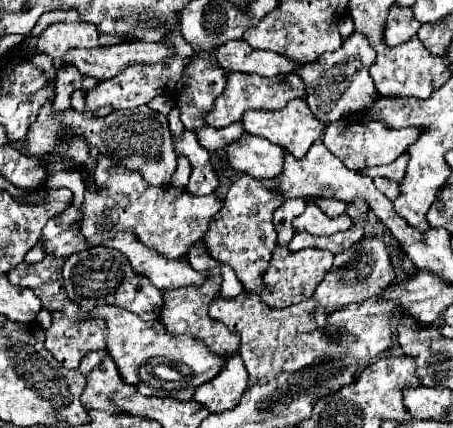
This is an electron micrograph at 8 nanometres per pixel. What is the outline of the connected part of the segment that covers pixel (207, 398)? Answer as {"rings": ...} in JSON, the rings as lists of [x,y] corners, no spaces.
{"rings":[[[233,354],[231,358],[225,360],[225,366],[213,380],[201,384],[195,390],[193,400],[197,400],[203,406],[209,406],[211,412],[231,410],[237,406],[241,394],[247,390],[247,382],[249,376],[245,364],[241,362],[239,354]]]}

